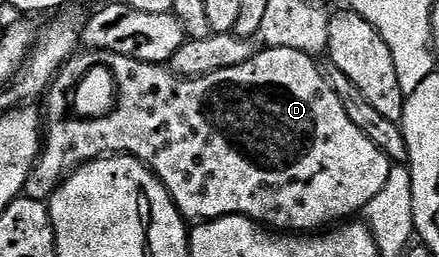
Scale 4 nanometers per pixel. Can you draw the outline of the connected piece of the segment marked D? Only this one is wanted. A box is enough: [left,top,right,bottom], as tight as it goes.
[24,47,392,234]

